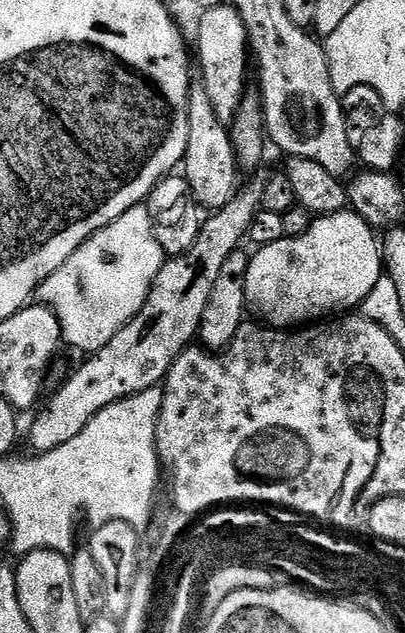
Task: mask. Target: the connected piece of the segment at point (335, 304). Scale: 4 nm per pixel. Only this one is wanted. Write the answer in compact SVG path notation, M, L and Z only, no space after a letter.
M347 208L335 214L315 217L300 236L284 237L276 244L261 247L251 257L246 277L246 305L251 315L275 330L302 328L331 316L342 316L353 308L361 307L362 301L376 288L376 280L384 277L384 263L380 238L374 227L360 215Z

